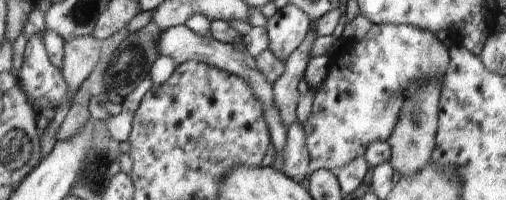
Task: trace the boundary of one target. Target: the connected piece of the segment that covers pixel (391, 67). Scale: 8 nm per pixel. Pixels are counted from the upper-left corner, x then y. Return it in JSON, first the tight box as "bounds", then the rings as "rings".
{"bounds":[304,23,449,176],"rings":[[[387,23],[374,24],[362,40],[358,41],[354,46],[348,46],[346,52],[340,52],[336,54],[336,56],[332,56],[329,60],[328,76],[326,76],[326,80],[322,82],[322,86],[320,86],[318,90],[315,90],[314,102],[312,102],[312,112],[310,112],[308,120],[304,122],[304,128],[307,129],[307,148],[311,154],[311,173],[314,173],[319,169],[325,169],[334,171],[338,176],[338,170],[343,169],[345,165],[348,165],[348,162],[353,162],[356,158],[363,157],[367,153],[368,146],[371,145],[372,142],[388,141],[388,138],[394,133],[395,126],[398,124],[399,118],[402,115],[405,93],[406,90],[411,87],[412,82],[421,85],[426,78],[436,78],[436,80],[440,80],[440,78],[444,77],[444,72],[446,72],[449,63],[449,50],[445,43],[441,43],[436,38],[434,33],[428,32],[428,30],[420,30],[420,28],[416,28],[416,26],[392,25]]]}

